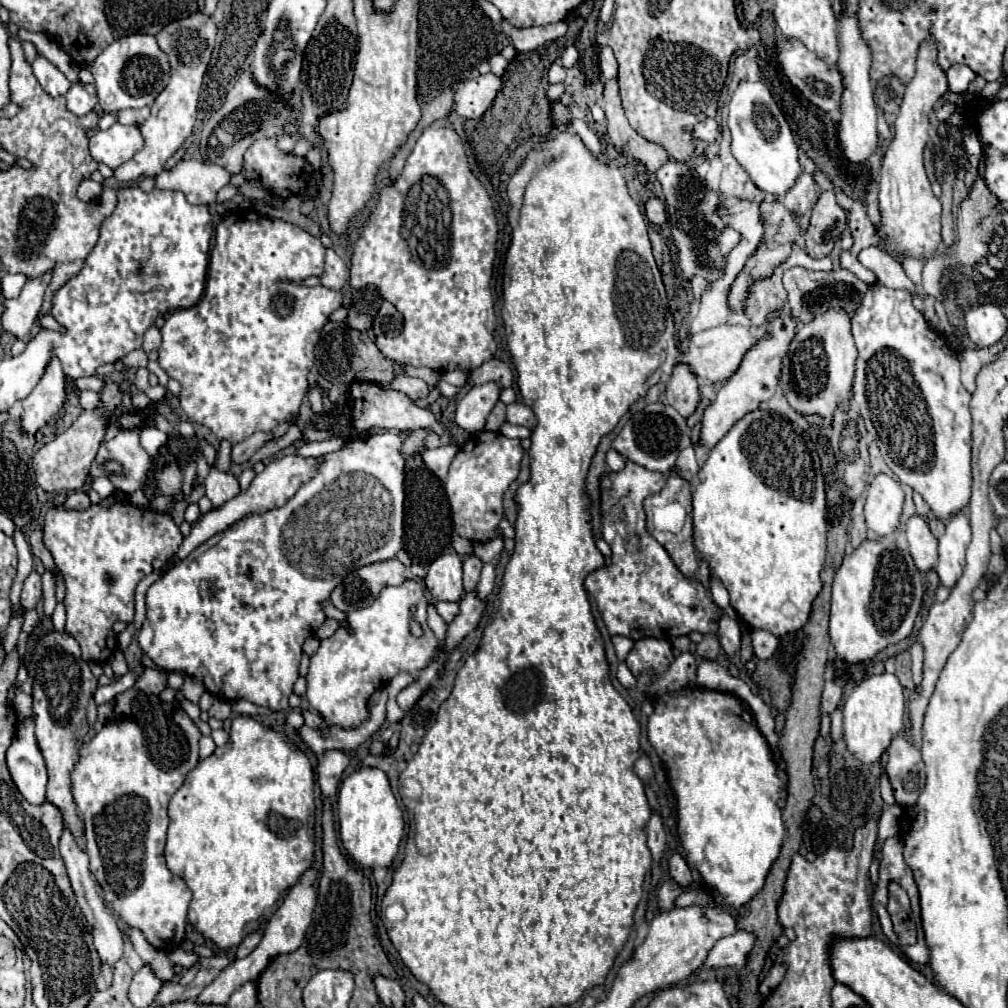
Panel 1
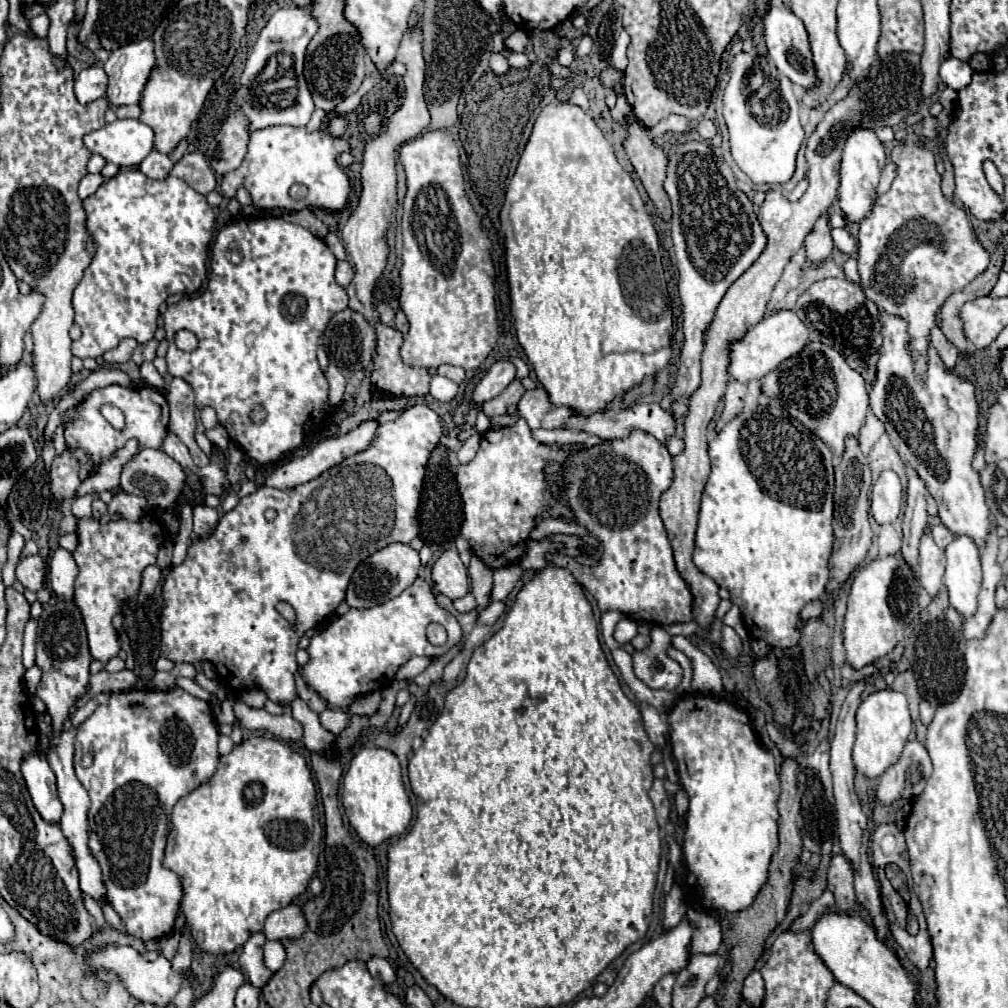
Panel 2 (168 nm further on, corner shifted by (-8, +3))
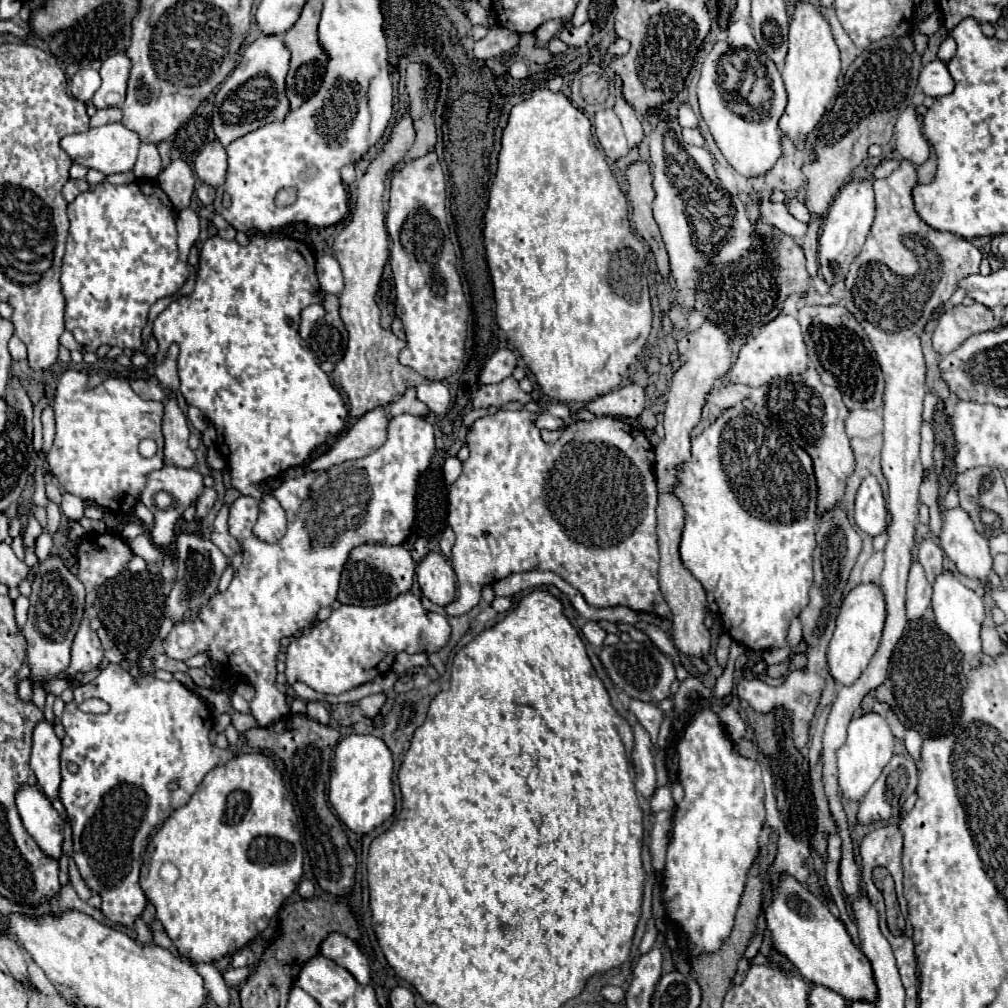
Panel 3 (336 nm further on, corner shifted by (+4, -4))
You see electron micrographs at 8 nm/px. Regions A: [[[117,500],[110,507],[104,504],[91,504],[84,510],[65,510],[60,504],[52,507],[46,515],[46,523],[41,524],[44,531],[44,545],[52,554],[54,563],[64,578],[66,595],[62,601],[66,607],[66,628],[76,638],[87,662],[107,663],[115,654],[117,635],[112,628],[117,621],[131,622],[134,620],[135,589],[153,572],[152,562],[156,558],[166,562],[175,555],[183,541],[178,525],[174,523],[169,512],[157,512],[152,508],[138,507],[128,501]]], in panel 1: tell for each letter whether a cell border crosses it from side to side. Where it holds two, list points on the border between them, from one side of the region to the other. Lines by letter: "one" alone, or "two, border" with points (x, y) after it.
A: one

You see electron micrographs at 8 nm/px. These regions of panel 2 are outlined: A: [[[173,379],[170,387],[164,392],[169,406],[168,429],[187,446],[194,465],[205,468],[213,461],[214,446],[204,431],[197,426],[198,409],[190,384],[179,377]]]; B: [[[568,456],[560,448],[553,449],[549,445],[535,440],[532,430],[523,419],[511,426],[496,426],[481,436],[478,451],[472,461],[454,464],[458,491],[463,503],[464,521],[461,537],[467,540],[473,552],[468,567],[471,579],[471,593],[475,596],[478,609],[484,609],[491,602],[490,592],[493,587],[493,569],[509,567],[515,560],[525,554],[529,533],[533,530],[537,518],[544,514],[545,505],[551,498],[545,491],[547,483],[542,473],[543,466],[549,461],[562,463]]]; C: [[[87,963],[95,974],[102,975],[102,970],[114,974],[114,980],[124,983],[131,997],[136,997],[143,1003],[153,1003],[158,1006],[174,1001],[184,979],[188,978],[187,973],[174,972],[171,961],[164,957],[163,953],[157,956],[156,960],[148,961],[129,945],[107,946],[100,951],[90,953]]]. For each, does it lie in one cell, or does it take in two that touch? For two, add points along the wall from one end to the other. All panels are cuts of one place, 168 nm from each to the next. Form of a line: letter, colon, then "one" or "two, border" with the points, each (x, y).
A: two, border (199, 429), (193, 434), (194, 441), (211, 458)
B: two, border (473, 555), (477, 555), (493, 568)
C: one

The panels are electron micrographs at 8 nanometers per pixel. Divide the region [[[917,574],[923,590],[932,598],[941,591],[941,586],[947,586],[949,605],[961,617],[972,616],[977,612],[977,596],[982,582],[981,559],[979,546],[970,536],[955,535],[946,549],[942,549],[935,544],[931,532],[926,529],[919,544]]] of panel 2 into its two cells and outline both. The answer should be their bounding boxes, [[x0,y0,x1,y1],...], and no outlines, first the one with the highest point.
[[917,529,946,597],[943,535,982,617]]

